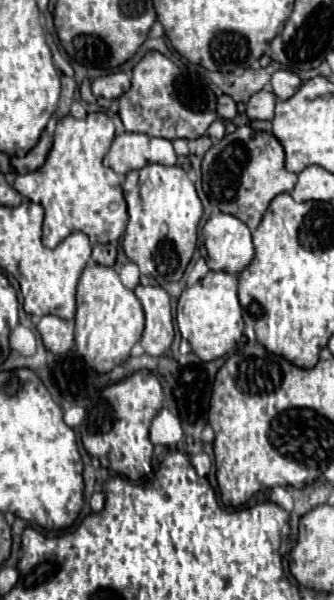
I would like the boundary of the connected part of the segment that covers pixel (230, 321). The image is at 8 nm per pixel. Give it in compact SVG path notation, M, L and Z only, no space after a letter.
M210 270L200 282L196 282L190 288L186 288L182 292L182 296L178 298L176 324L178 324L178 330L180 330L182 338L190 342L194 354L202 362L216 360L216 358L224 356L226 352L230 352L236 346L236 342L240 340L240 336L244 332L243 308L241 304L238 304L238 278L232 276L232 274L226 274L226 272L214 272L214 270Z

